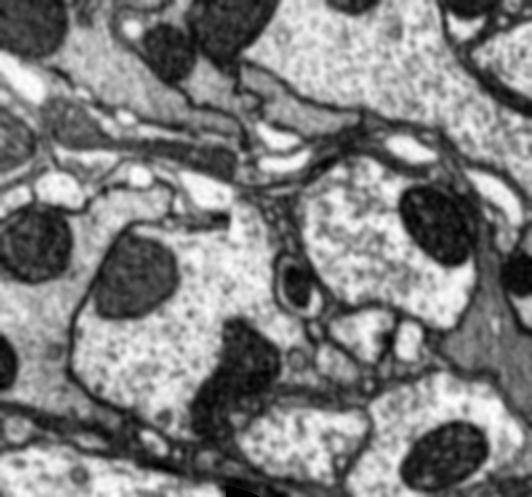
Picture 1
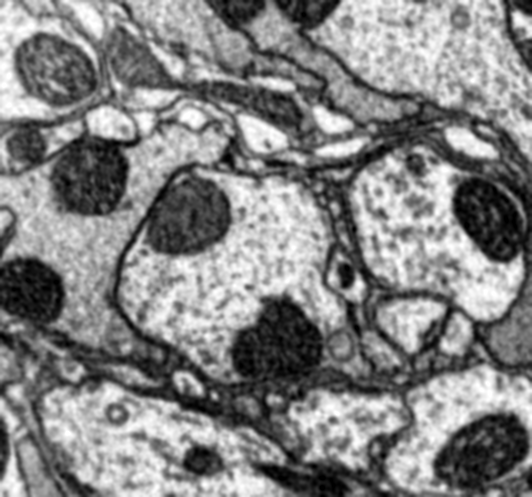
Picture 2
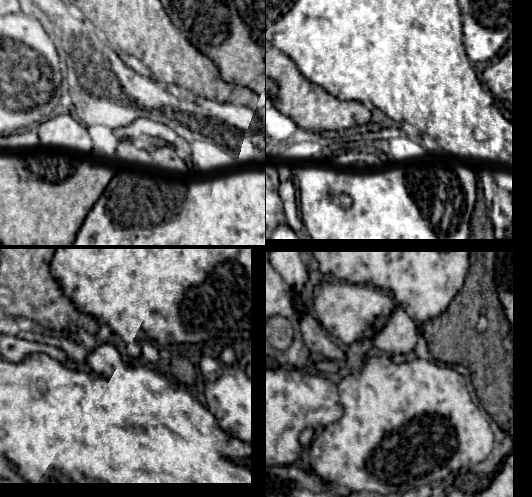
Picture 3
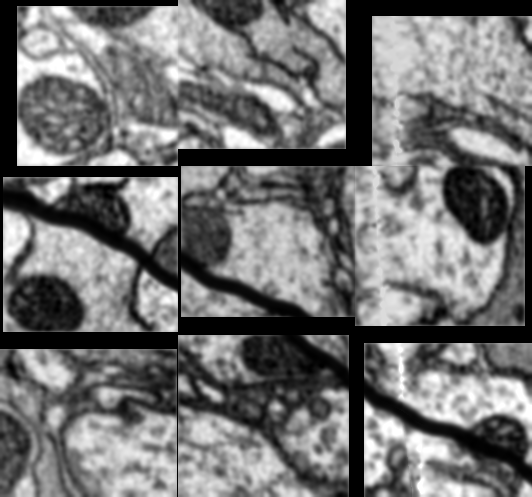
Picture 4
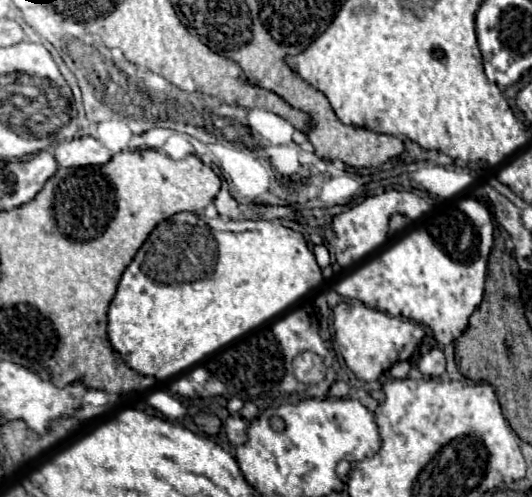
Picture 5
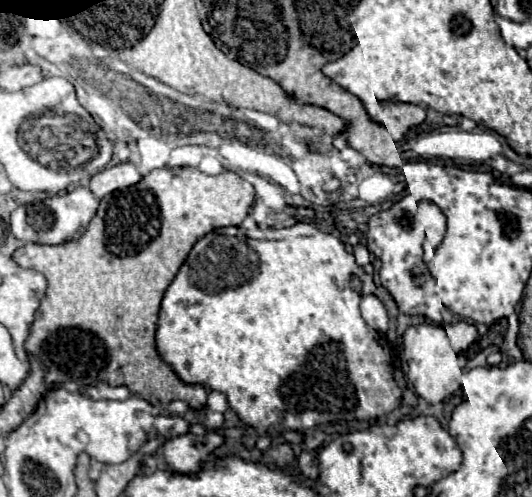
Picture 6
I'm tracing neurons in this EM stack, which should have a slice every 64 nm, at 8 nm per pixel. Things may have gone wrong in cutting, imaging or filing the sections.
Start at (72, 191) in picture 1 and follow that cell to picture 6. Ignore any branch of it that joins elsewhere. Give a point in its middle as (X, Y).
(108, 181)

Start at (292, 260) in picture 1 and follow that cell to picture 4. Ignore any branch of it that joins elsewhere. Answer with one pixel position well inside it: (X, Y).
(342, 280)

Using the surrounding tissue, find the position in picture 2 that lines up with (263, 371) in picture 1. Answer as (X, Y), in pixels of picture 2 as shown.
(305, 356)

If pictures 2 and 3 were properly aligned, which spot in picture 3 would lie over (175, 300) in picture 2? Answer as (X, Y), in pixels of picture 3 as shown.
(108, 275)

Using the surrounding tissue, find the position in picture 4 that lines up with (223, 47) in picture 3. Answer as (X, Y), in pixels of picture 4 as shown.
(251, 26)

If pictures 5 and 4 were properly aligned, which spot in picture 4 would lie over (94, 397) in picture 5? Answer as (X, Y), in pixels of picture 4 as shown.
(119, 368)

